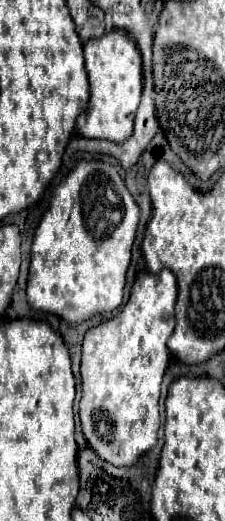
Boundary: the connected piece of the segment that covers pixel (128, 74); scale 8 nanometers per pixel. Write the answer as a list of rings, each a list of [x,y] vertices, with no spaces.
[[[107,31],[101,39],[85,43],[85,69],[89,75],[89,103],[77,119],[77,133],[89,139],[125,141],[133,133],[133,117],[139,107],[143,75],[141,53],[125,31]]]

